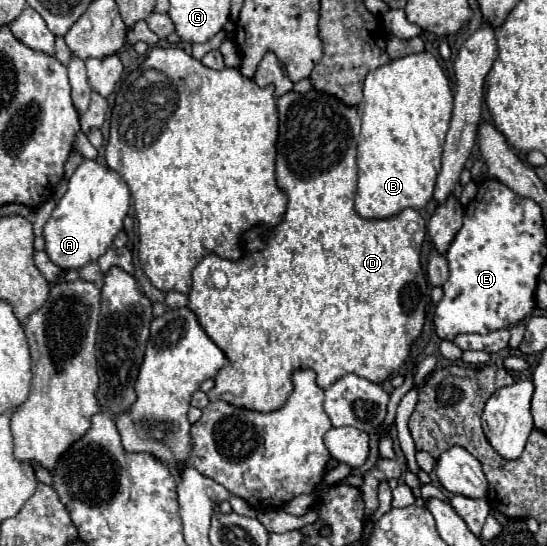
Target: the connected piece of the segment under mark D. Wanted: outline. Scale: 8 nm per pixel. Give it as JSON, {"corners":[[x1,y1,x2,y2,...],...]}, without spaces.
{"corners":[[310,89,308,93,296,93,288,91,282,97,276,99,278,105,278,115,280,115,280,135,278,135,278,155,276,155,276,179,278,187,286,191,288,195,288,205,282,221,276,227,252,227,242,233,244,241,244,255,238,261,228,261,222,259,214,253,206,255,196,269,192,271,192,291,190,291,190,303,188,307,196,313,202,329,210,335,210,339,226,353,230,363,218,371,214,377,216,385,208,393,208,399,224,399,234,405,242,405,246,409,254,411,276,411,284,405,286,397,292,393,292,373,302,367,310,367,318,375,318,385,322,389,328,389,334,381,348,373,356,373,372,383,382,383,388,379,400,365,406,361,410,353,412,341,422,333,424,325,424,303,426,303,426,293,428,285,422,273,422,263,420,263,420,249,426,237,426,221,416,209,404,209,394,217,388,219,364,219,354,211,354,193,356,193,356,143,360,137,360,115,358,109,352,105,346,105,338,97]]}

